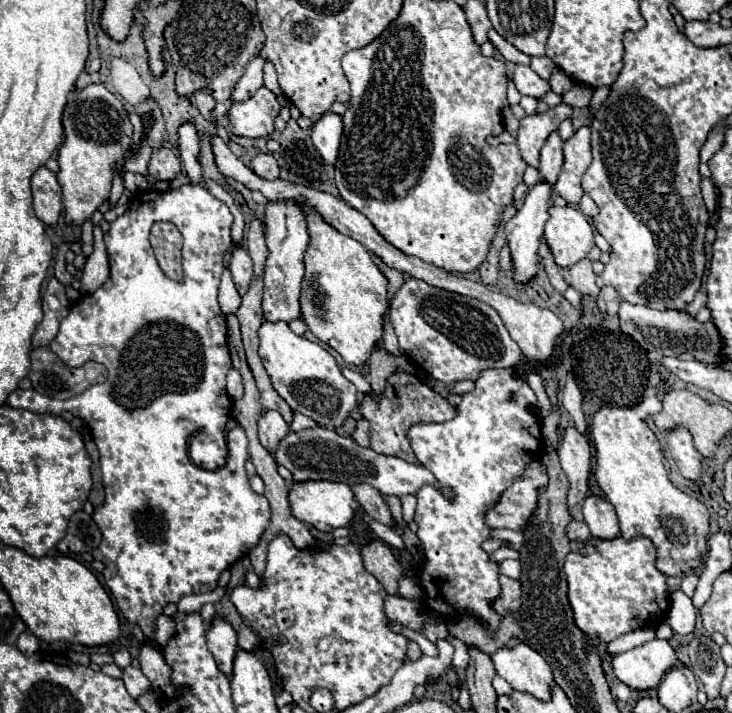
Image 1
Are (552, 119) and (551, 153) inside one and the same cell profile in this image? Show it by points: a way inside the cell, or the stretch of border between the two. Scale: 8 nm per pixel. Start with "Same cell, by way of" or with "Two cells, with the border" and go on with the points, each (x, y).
Two cells, with the border (538, 168), (541, 149), (543, 148), (545, 141), (549, 138), (549, 135), (551, 135), (553, 131), (557, 130)

